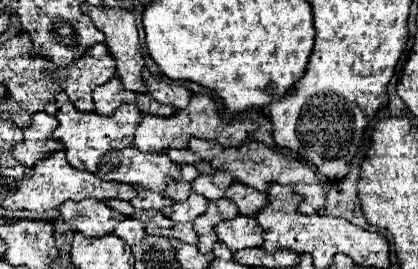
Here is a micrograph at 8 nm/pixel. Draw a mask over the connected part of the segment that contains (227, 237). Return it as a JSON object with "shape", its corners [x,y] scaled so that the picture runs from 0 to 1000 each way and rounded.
{"shape":[[[574,796],[560,818],[531,818],[531,833],[517,833],[517,870],[555,937],[627,914],[627,855],[598,803]]]}

